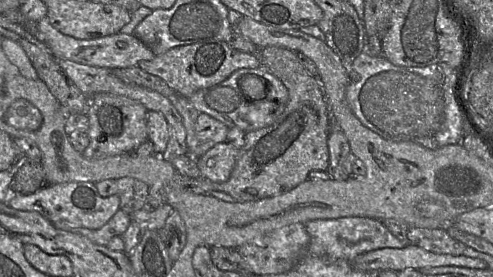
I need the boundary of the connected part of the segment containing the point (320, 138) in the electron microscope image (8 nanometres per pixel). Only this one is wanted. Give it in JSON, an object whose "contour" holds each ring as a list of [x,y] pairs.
{"contour":[[[259,48],[258,57],[261,65],[276,76],[288,91],[289,99],[283,111],[269,126],[246,133],[245,144],[240,149],[236,164],[226,182],[216,183],[176,172],[169,183],[150,186],[147,207],[155,209],[167,204],[167,195],[171,189],[183,189],[200,195],[221,191],[232,196],[236,202],[256,201],[295,188],[306,181],[312,171],[327,171],[327,141],[333,123],[319,78],[310,75],[301,64],[298,54],[289,52],[286,48]]]}

